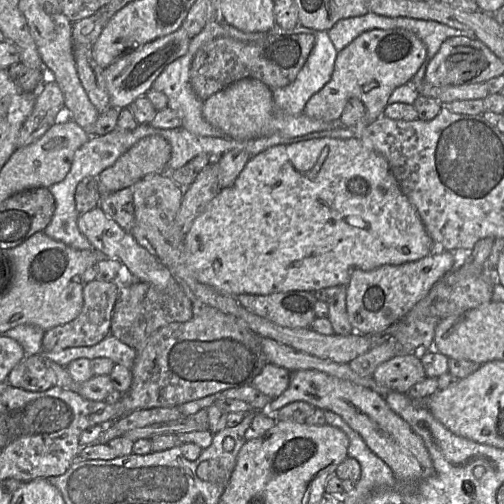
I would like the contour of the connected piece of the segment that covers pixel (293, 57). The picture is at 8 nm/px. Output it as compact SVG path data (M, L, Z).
M310 34L268 36L255 42L244 42L229 37L216 38L201 46L190 69L190 83L203 101L227 86L244 78L254 78L270 89L290 85L306 63L315 44Z

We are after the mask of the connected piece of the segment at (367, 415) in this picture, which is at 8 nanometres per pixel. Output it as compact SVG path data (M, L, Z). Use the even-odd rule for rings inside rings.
M297 370L290 373L288 388L272 399L261 412L271 417L271 414L276 414L281 408L295 401L304 401L315 408L329 410L341 416L359 433L371 451L392 469L396 479L405 487L434 474L433 462L423 439L390 408L381 394L318 370Z

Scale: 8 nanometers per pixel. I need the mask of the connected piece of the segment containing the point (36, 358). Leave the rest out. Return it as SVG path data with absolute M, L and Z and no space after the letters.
M40 354L26 356L11 370L6 382L13 387L31 392L43 392L56 386L55 376Z

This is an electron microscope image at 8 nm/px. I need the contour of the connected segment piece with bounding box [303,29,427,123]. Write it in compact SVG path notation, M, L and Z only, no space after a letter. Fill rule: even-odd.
M375 29L362 33L338 52L329 82L307 101L303 114L324 122L339 122L349 99L358 98L373 123L383 114L392 92L409 83L426 58L423 42L405 29Z

